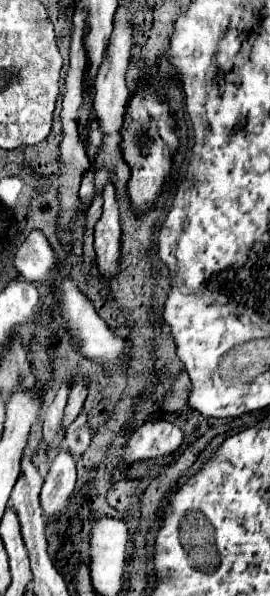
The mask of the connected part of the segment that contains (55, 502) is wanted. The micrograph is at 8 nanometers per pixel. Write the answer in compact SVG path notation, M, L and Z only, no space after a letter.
M60 449L56 459L52 461L52 467L40 493L42 509L50 519L54 519L54 515L66 513L70 495L74 491L74 483L76 483L76 463L68 451Z

